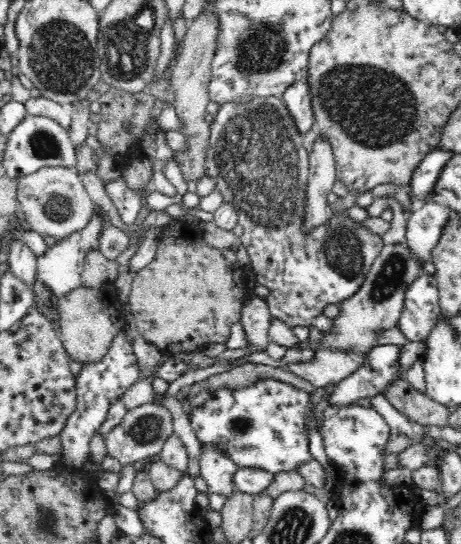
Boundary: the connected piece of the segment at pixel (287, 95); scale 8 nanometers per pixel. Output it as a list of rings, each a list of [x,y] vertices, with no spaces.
[[[305,79],[290,85],[280,97],[290,114],[299,134],[304,136],[313,124],[313,113],[310,105],[310,94]]]

